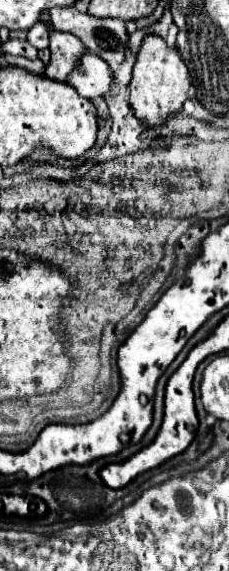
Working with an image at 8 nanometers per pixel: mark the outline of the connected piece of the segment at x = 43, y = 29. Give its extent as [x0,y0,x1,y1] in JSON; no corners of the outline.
[27,22,49,50]

